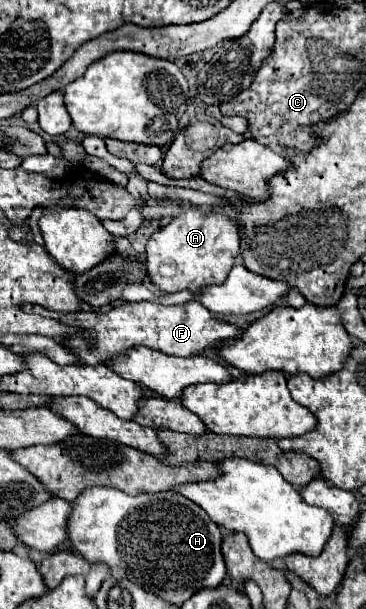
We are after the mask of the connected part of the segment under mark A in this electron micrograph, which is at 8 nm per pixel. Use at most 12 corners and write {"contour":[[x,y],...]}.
{"contour":[[198,206],[146,244],[160,292],[220,284],[238,224]]}

